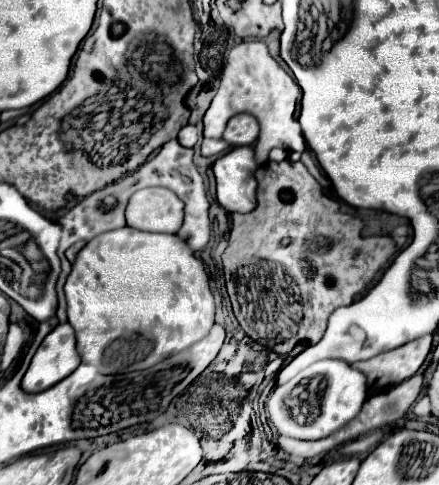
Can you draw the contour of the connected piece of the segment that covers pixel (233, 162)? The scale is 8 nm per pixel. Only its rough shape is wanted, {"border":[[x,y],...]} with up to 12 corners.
{"border":[[250,146],[214,162],[216,196],[226,212],[256,208]]}

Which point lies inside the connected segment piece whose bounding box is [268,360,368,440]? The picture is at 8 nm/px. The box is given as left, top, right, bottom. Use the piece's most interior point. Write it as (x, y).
(344, 389)

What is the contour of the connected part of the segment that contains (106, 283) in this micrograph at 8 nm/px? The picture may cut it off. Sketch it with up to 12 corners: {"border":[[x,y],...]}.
{"border":[[176,234],[92,238],[66,278],[82,362],[150,368],[214,324]]}

